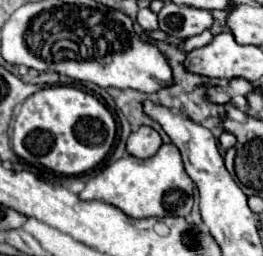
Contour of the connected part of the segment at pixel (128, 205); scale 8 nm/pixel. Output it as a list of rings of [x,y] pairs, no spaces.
[[[162,144],[152,158],[140,160],[128,156],[116,160],[114,164],[92,176],[78,196],[84,200],[108,202],[118,210],[124,210],[124,214],[128,214],[130,218],[164,218],[164,214],[188,216],[192,210],[192,194],[194,182],[192,178],[188,178],[182,166],[180,152],[172,144]]]

